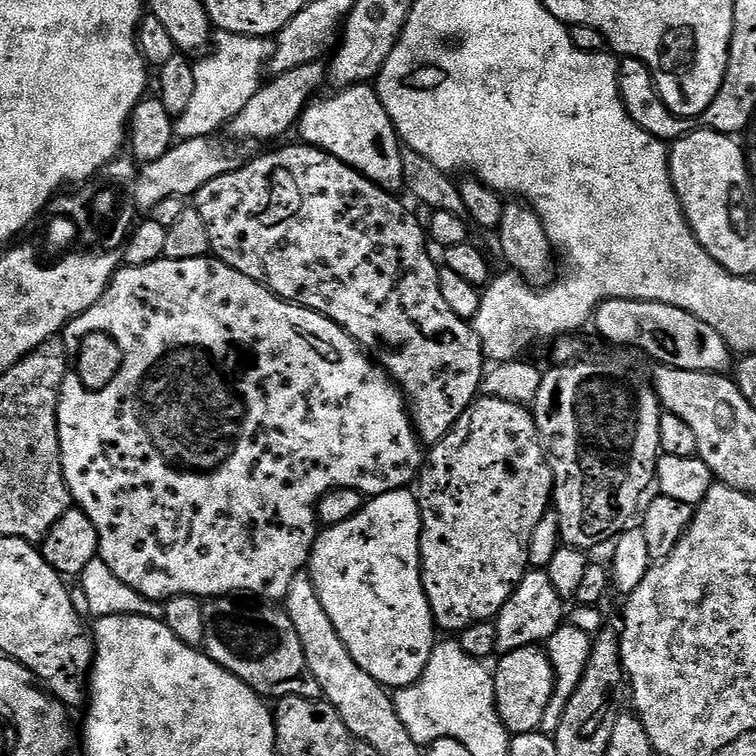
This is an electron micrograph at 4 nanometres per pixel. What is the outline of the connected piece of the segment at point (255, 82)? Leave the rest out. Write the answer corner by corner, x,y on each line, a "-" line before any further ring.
220,32
218,40
219,38
220,45
201,55
192,65
194,94
190,98
190,107
186,110
186,114
177,116
174,120
176,135
180,140
215,137
216,131
223,124
224,127
231,125
233,118
242,110
246,110
246,102
250,102
250,98
254,98
254,94
258,94
258,90
262,87
270,59
269,41
229,32

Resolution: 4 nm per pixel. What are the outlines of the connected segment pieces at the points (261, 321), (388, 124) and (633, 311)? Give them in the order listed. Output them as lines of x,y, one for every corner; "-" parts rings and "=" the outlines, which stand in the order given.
203,256
185,260
155,260
152,264
137,268
121,267
108,283
108,289
102,294
102,298
98,298
98,302
94,302
94,306
90,306
90,310
86,310
82,315
76,316
69,322
62,333
62,339
64,348
68,351
71,371
64,377
64,385
60,391
58,438
60,439
62,470
68,483
68,491
72,494
75,507
83,510
90,518
90,522
94,522
94,530
100,539
99,560
106,562
106,566
110,566
110,570
114,570
114,578
122,578
122,582
126,582
126,586
130,586
130,590
138,590
138,594
142,594
147,600
163,602
175,596
219,598
233,594
251,594
253,597
263,598
269,602
283,601
294,578
300,572
305,571
308,559
312,557
312,548
316,544
318,535
316,505
320,503
326,493
335,488
349,488
364,493
368,498
381,496
399,488
415,485
420,475
420,469
424,467
426,452
412,426
410,405
404,393
396,387
395,380
379,364
370,359
369,353
361,348
352,337
347,336
337,324
330,322
330,318
274,295
269,288
254,282
254,278
246,278
246,274
238,274
238,270
226,266
221,260
=
371,83
354,84
351,88
342,88
333,91
333,96
325,100
316,98
305,108
298,121
299,139
309,144
311,148
322,150
327,156
338,158
346,166
350,166
358,174
374,182
379,188
384,188
393,194
399,193
404,188
403,152
402,141
390,114
386,114
386,106
382,106
380,96
=
604,300
596,309
592,322
602,337
616,344
614,346
641,348
663,367
722,374
728,366
731,367
730,360
734,358
731,348
713,327
668,303
658,303
656,300

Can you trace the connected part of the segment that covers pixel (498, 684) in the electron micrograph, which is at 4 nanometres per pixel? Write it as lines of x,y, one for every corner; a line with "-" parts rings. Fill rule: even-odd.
540,646
519,648
513,652
503,653
496,662
496,668
494,664
494,690
496,691
498,714
502,718
502,722
512,734
537,731
545,717
547,707
550,706
551,696
555,692
556,672
552,669
552,662
547,651

